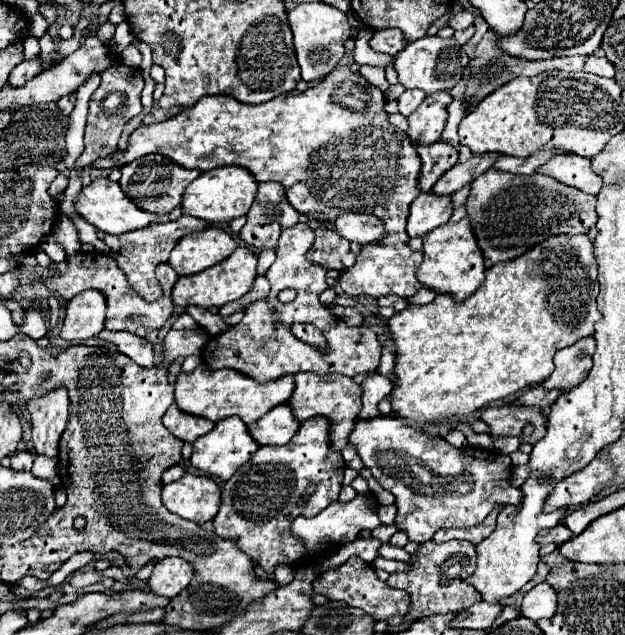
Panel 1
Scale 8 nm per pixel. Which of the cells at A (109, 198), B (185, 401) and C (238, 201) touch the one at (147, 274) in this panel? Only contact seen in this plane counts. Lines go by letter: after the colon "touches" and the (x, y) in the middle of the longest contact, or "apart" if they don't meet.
A: touches (133, 230)
B: apart
C: touches (197, 218)

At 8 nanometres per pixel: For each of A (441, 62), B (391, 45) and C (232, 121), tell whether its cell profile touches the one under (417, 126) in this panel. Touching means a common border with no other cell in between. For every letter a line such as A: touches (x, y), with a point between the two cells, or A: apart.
A: touches (437, 92)
B: apart
C: touches (409, 139)

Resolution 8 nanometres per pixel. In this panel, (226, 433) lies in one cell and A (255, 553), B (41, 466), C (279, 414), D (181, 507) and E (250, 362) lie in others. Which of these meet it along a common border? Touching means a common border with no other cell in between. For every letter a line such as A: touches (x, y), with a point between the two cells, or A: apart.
A: touches (242, 465)
B: apart
C: touches (251, 436)
D: touches (213, 478)
E: apart

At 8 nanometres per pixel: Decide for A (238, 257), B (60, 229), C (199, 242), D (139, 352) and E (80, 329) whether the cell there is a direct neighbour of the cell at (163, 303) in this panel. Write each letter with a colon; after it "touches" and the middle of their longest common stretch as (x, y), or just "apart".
A: touches (171, 290)
B: touches (74, 254)
C: touches (173, 268)
D: touches (125, 330)
E: touches (101, 293)

